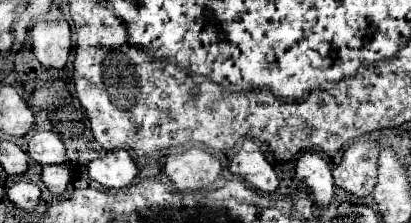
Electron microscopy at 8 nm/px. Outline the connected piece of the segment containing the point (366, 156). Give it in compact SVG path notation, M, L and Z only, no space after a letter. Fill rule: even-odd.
M374 139L354 141L344 151L340 165L332 169L336 185L348 193L354 193L356 197L370 195L376 181L374 173L376 157L378 157L378 141Z

